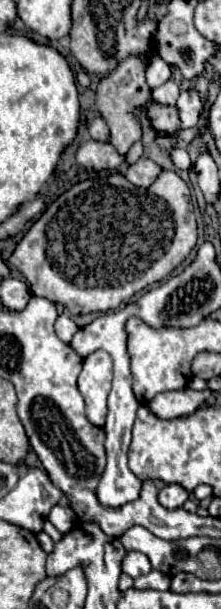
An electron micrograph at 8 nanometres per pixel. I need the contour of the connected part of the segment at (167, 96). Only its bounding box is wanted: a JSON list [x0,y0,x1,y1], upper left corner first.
[151,79,181,105]

